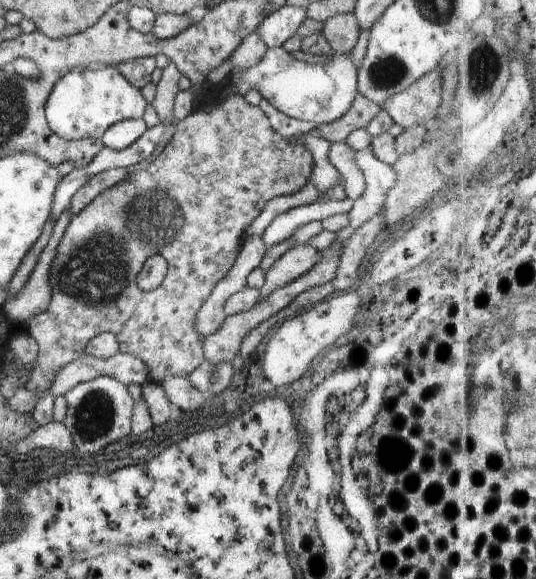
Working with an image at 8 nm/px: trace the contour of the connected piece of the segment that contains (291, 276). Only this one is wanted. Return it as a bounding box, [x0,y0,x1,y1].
[258,245,320,302]

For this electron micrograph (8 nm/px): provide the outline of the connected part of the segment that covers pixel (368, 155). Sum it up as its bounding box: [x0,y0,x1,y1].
[335,147,397,254]

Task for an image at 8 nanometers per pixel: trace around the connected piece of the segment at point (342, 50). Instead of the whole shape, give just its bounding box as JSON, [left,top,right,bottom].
[321,12,361,54]

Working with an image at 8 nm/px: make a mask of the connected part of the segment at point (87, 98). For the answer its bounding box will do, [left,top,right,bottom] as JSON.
[45,67,148,141]

